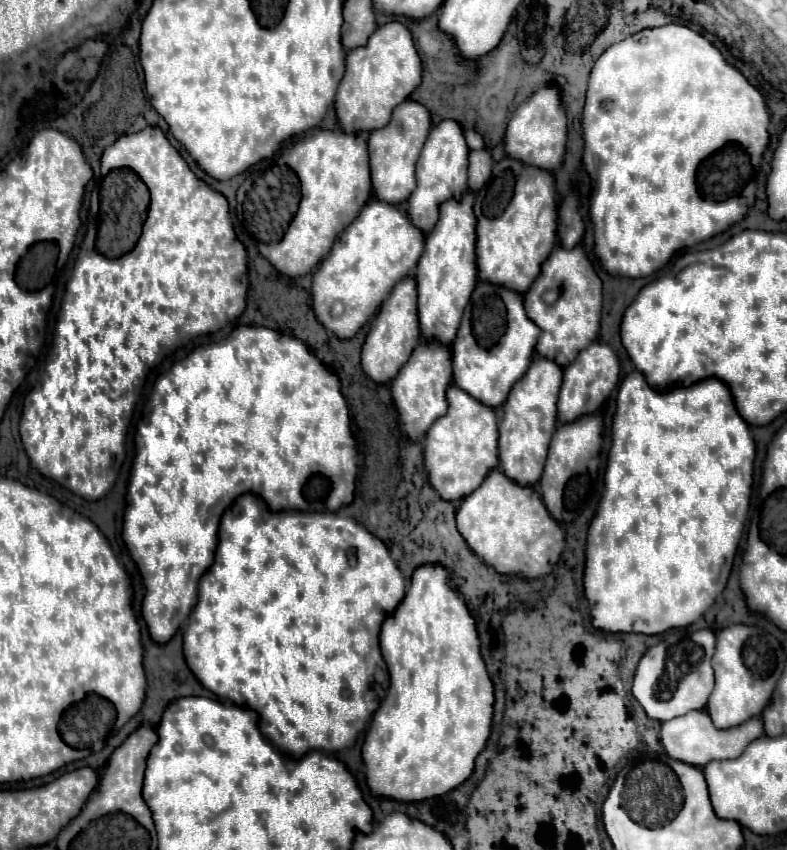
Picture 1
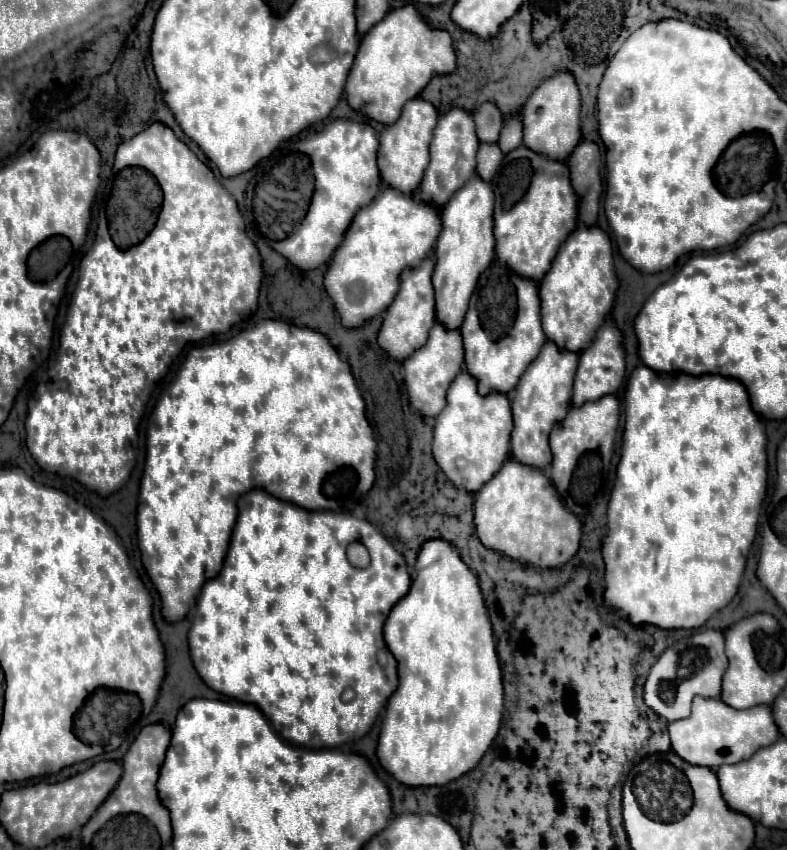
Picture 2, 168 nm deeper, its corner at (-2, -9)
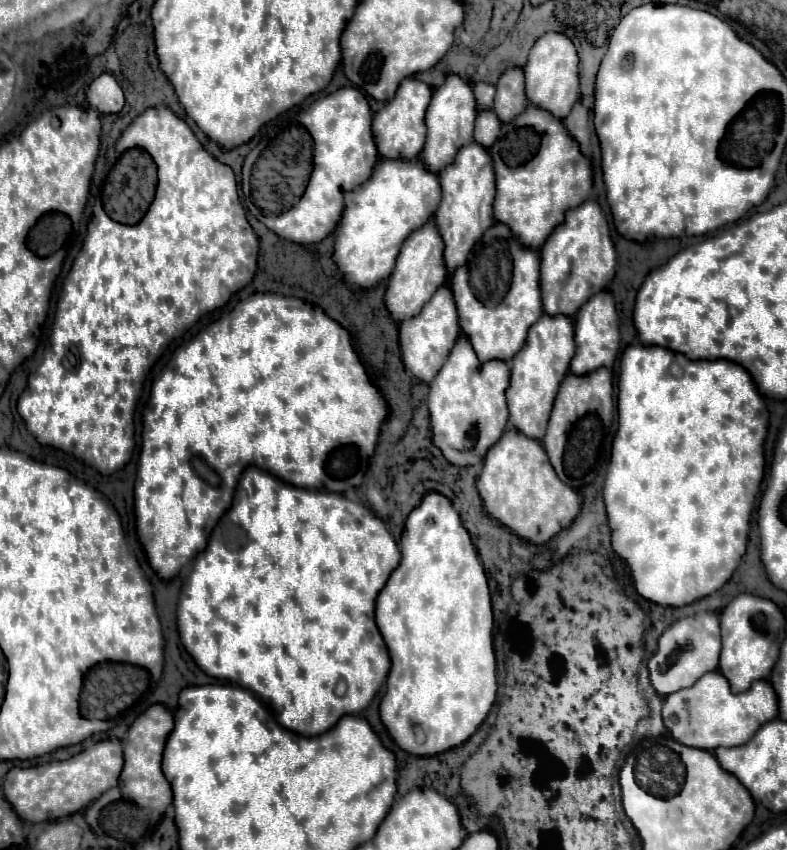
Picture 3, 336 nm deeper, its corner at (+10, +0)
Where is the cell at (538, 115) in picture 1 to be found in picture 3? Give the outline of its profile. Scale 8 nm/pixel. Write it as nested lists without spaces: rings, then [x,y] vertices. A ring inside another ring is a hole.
[[[544,33],[540,39],[536,39],[528,63],[524,65],[526,75],[526,97],[536,103],[538,107],[544,107],[546,111],[552,111],[558,119],[564,119],[576,99],[580,97],[580,83],[578,83],[578,53],[572,43],[572,39],[564,33]]]

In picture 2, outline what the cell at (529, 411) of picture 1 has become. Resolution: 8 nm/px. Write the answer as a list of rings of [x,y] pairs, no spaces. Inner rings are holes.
[[[546,342],[540,350],[540,356],[528,366],[520,384],[510,392],[510,406],[514,418],[514,430],[510,434],[510,454],[516,462],[546,470],[552,462],[552,452],[548,446],[548,436],[560,420],[570,410],[570,394],[572,382],[578,366],[578,354],[574,352],[560,352],[556,344]]]

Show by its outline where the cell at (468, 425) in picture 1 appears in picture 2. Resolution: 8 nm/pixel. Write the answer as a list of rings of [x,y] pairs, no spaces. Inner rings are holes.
[[[460,372],[460,376],[456,376],[452,386],[448,388],[444,410],[440,412],[440,416],[436,416],[432,456],[456,488],[476,492],[508,460],[510,432],[512,414],[508,396],[490,394],[484,398],[476,392],[474,378],[466,372]]]

